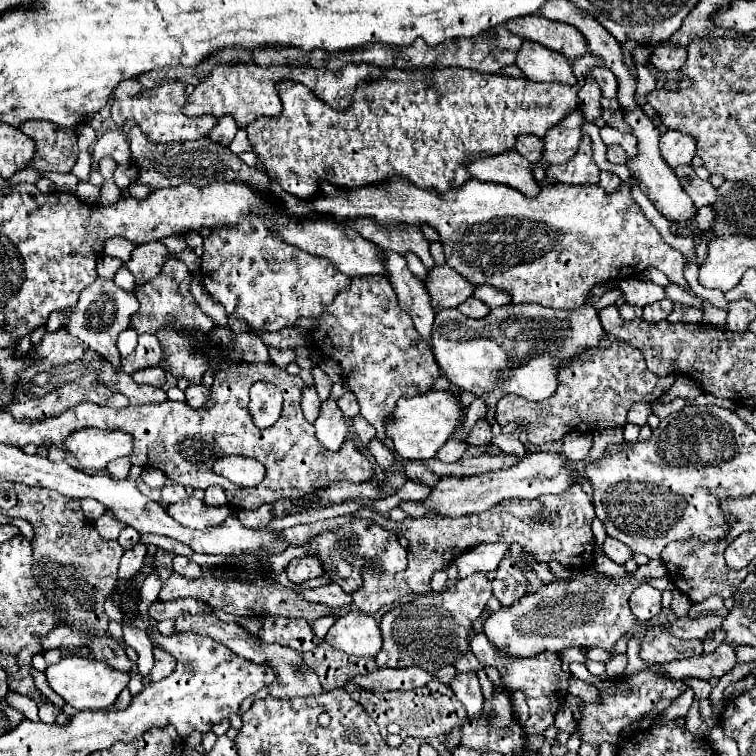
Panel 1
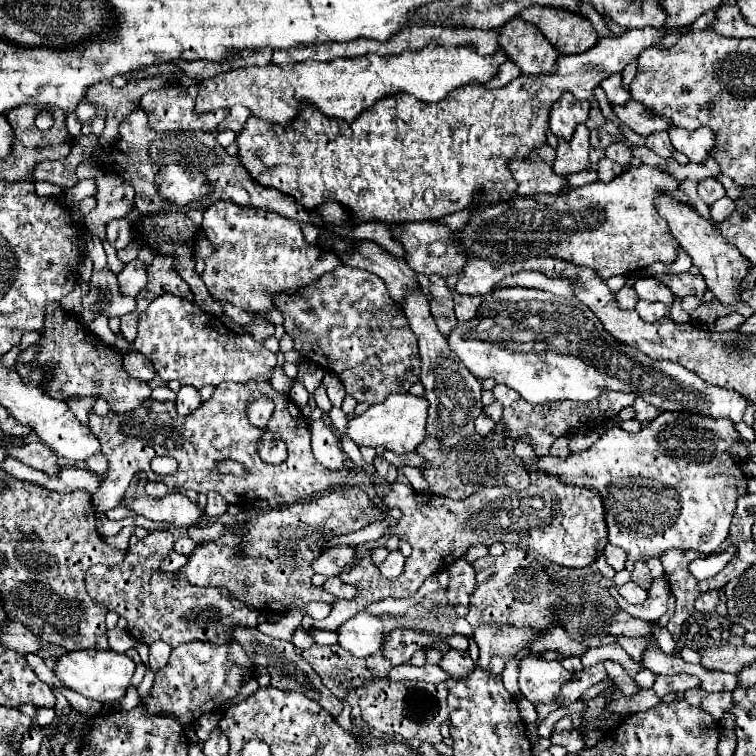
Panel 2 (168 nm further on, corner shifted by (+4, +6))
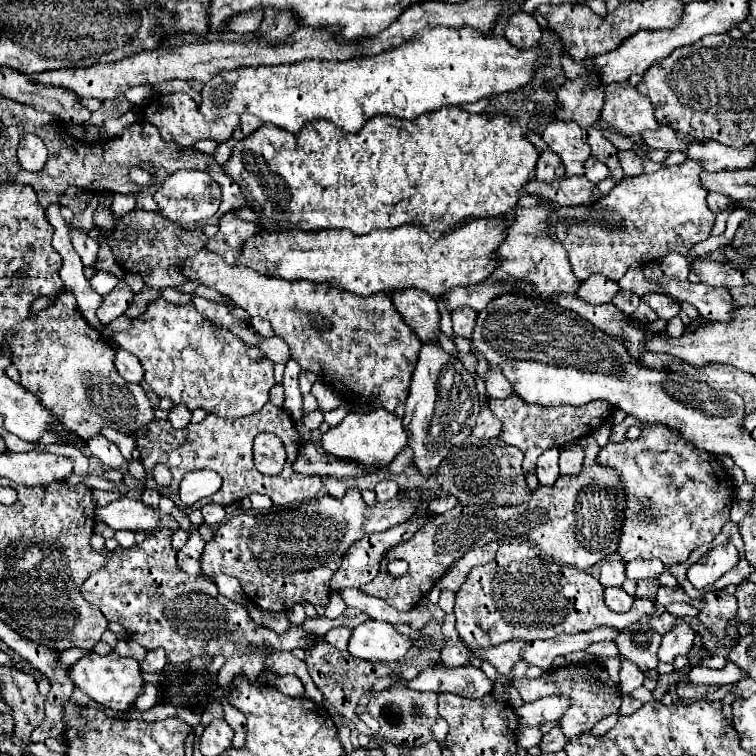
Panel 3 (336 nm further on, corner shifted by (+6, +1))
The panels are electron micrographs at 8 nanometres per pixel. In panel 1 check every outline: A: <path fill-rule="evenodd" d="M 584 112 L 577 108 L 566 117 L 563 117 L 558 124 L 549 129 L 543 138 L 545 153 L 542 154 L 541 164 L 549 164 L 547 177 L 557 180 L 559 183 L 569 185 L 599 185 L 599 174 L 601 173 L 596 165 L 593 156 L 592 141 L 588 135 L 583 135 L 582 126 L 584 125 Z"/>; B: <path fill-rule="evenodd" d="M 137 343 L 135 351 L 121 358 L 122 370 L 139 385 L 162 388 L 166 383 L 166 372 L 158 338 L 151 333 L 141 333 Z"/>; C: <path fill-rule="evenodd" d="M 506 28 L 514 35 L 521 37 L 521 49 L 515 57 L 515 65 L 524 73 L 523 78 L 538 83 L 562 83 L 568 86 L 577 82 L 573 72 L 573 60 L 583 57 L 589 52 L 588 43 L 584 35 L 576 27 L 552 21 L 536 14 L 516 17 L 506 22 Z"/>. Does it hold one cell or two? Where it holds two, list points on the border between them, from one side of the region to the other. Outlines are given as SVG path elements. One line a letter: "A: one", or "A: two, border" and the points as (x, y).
A: two, border (583, 135), (573, 155), (565, 161), (549, 165)
B: two, border (162, 366), (145, 366), (137, 369), (132, 375)
C: two, border (523, 40), (533, 40), (543, 44), (559, 52), (571, 63)

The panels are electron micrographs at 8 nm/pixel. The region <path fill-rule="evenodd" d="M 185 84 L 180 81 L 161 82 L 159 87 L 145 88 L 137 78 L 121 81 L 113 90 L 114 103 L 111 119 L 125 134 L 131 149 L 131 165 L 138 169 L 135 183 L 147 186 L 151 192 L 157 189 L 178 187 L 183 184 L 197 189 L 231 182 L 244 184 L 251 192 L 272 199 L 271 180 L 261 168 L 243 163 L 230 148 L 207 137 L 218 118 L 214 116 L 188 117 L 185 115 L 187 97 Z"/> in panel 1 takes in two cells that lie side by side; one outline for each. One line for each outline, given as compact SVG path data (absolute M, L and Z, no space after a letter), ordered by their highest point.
M137 78L121 81L113 90L114 103L111 119L121 130L128 120L136 120L142 133L154 143L171 143L174 141L196 140L207 137L218 118L214 116L188 117L185 115L187 97L184 95L185 84L180 81L161 82L159 87L145 88Z
M136 120L126 121L121 130L131 149L131 165L138 169L138 179L135 183L147 186L151 192L157 192L157 189L178 187L183 184L203 189L203 187L215 183L229 184L235 182L246 185L251 192L259 193L259 196L267 199L273 197L271 180L266 176L266 173L261 171L261 168L246 165L239 155L231 153L229 147L216 143L209 137L171 143L154 143L149 141L145 133L142 133Z

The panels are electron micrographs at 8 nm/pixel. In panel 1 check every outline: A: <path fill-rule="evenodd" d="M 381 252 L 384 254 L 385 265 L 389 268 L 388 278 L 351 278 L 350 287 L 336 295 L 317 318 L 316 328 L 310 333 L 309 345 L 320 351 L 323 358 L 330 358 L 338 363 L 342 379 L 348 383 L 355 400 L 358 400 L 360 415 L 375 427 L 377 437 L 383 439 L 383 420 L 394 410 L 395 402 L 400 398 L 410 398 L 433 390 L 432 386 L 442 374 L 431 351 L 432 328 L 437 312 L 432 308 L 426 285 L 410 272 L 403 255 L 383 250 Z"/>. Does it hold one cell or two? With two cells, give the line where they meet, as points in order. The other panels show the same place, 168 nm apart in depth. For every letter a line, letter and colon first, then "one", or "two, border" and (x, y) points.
A: two, border (387, 278), (393, 288), (399, 306), (412, 321), (418, 335), (430, 346)

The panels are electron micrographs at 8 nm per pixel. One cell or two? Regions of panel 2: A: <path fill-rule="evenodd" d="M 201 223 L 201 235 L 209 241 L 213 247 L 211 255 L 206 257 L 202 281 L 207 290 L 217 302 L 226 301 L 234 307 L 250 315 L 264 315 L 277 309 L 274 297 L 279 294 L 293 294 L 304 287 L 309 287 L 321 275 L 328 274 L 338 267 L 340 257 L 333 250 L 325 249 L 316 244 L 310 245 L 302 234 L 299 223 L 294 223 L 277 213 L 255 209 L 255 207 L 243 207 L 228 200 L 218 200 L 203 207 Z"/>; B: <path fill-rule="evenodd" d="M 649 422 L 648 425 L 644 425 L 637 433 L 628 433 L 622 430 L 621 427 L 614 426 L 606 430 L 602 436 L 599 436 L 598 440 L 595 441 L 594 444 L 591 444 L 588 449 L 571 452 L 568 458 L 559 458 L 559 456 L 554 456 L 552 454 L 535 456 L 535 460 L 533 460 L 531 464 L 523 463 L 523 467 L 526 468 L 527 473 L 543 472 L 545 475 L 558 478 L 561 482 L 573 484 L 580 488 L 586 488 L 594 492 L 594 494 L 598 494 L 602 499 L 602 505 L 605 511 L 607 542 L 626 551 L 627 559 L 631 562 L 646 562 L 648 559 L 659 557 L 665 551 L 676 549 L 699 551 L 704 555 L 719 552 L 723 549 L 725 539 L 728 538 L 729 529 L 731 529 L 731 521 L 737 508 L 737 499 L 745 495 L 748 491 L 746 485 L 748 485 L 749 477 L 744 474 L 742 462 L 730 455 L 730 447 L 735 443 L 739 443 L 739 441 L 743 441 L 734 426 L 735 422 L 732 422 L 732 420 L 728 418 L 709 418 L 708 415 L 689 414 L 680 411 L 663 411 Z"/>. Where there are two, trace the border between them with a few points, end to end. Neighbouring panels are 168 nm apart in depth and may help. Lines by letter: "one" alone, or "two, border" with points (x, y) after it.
A: one
B: one

